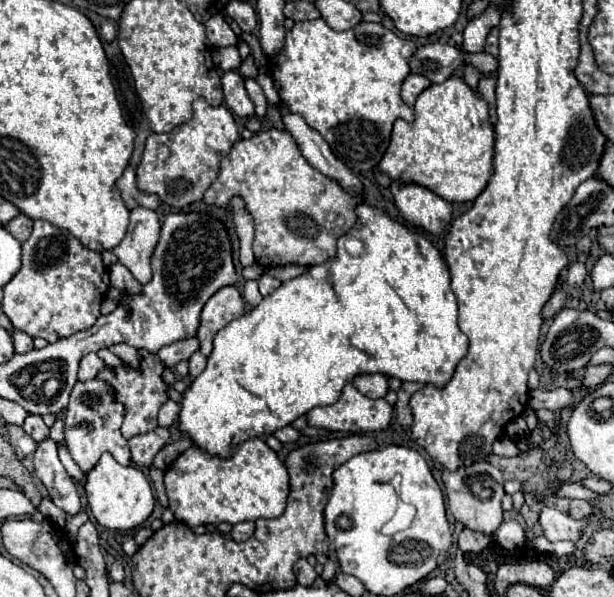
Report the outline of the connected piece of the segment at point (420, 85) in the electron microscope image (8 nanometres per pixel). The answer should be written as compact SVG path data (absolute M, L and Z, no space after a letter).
M409 75L405 81L403 81L403 87L401 87L401 99L411 107L415 103L415 99L419 97L421 91L425 91L429 85L433 85L427 77L423 75Z

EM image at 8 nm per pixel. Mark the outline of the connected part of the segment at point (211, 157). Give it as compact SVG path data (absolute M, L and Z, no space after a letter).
M205 99L193 101L193 119L175 127L171 133L151 133L145 143L143 159L137 167L137 185L145 193L155 193L163 203L183 209L201 201L203 193L219 175L219 163L233 143L239 141L239 131L233 113L221 105L211 107Z

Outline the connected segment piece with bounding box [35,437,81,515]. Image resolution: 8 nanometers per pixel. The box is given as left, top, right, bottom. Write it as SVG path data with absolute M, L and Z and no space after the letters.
M51 437L43 439L43 443L39 443L35 451L35 475L41 479L41 483L49 491L51 501L59 509L63 509L67 515L77 515L81 511L75 483L61 465L57 457L57 445Z

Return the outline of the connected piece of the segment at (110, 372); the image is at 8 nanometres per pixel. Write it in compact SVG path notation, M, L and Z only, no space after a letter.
M139 351L139 359L141 359L141 371L131 369L129 365L125 367L105 367L97 377L107 381L113 389L115 389L115 399L121 401L125 405L125 421L121 427L121 433L125 439L131 439L133 435L139 433L147 433L153 431L157 427L157 411L159 407L167 401L167 385L161 379L163 373L163 363L157 359L155 353L149 351Z

